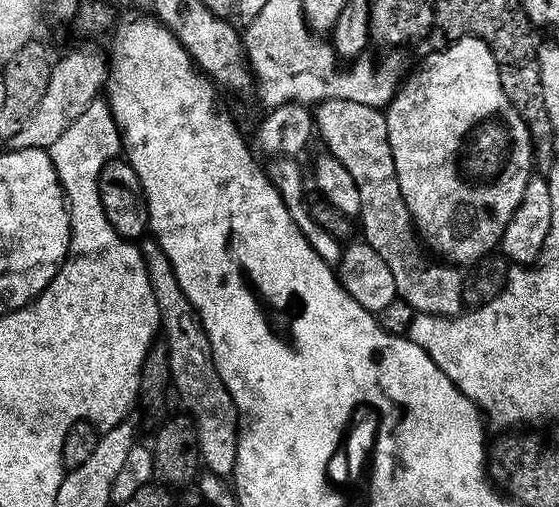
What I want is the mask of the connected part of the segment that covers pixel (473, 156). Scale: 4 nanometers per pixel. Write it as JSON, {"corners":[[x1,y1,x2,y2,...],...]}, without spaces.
{"corners":[[478,38,456,39,446,50,433,54,413,75,404,79,403,85,398,89,397,97,387,108,389,119,389,139,391,140,391,152,395,156,395,168,399,176,401,191,405,197,407,208,413,214,413,221,419,231,420,237,426,243,429,242,442,254,445,259,453,264,465,262,472,264,480,258,488,258,500,247,501,237,505,234,507,224,511,224,511,216,519,208,523,198,523,192,527,190,527,184,535,176,533,165,533,138,529,135,529,129,525,121,519,116,519,112,507,100,507,92,503,92,501,72,491,48,483,40]]}

